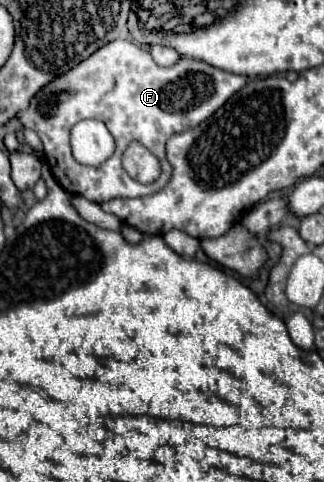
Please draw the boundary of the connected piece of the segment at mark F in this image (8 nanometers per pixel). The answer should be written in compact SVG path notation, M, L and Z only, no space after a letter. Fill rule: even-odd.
M114 40L74 66L74 70L62 74L62 78L50 82L50 86L44 86L28 110L18 114L18 120L24 128L32 128L40 136L48 168L66 192L80 194L92 202L104 202L116 196L134 198L158 192L170 180L170 164L164 154L166 138L210 118L244 84L246 76L224 72L194 58L180 58L170 68L158 66L146 48L130 40ZM82 118L102 120L116 140L116 152L96 168L76 164L70 150L70 128ZM134 138L160 160L162 174L154 184L140 184L122 170L120 156Z

